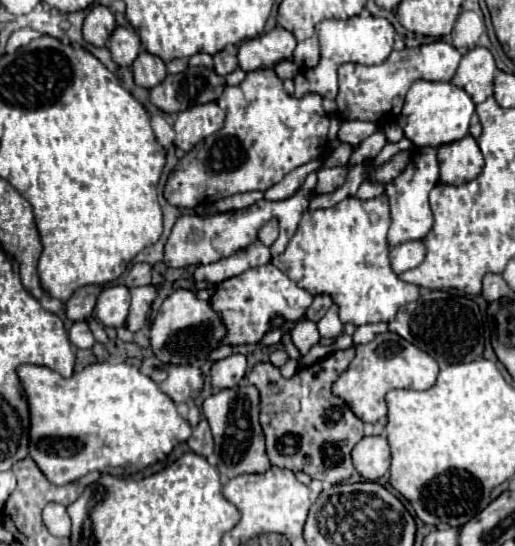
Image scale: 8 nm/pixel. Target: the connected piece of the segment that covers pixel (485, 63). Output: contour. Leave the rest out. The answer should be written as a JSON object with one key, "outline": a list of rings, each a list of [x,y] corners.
{"outline":[[[478,46],[462,56],[460,66],[452,82],[464,88],[470,98],[480,104],[494,94],[494,78],[496,78],[496,62],[490,50]]]}

